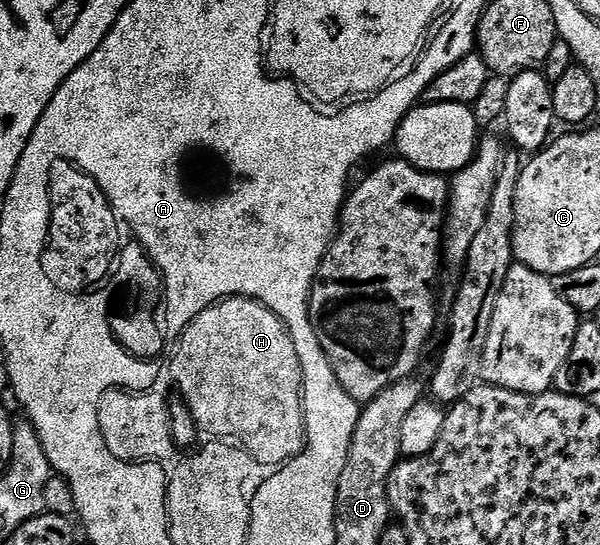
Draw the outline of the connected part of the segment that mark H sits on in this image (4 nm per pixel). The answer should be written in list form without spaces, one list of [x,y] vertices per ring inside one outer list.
[[[245,296],[220,300],[193,318],[170,356],[171,380],[179,387],[178,395],[190,410],[200,433],[208,432],[211,438],[234,438],[259,466],[282,466],[303,452],[307,443],[303,425],[303,371],[287,327],[266,306]]]

